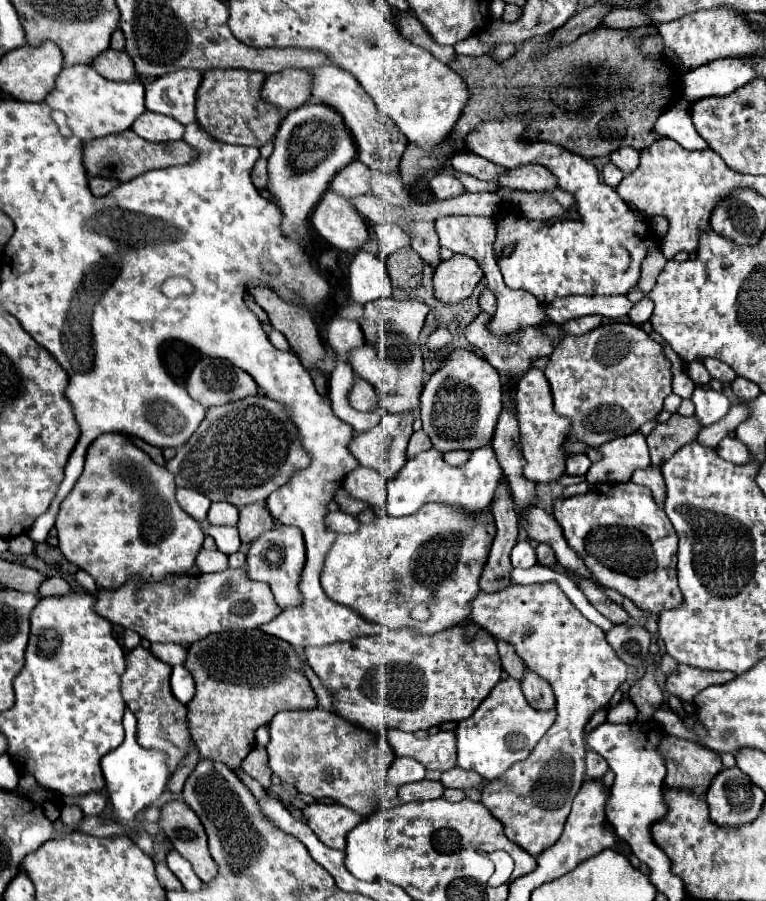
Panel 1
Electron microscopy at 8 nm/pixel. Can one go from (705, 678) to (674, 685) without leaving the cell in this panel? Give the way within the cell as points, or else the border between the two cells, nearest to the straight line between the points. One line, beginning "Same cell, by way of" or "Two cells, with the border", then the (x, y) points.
Same cell, by way of (690, 679)

